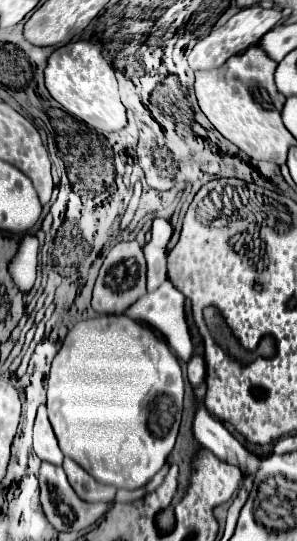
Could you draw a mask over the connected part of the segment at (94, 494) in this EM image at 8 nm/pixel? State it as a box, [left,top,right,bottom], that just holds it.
[64,457,116,503]

